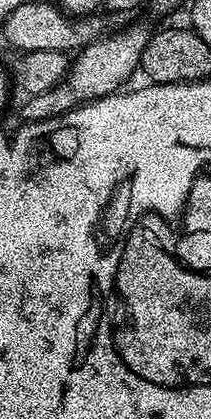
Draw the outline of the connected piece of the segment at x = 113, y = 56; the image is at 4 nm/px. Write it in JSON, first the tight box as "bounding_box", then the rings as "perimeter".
{"bounding_box":[22,24,152,123],"perimeter":[[[144,24],[126,27],[115,35],[103,34],[101,39],[89,43],[73,56],[66,78],[57,83],[48,93],[29,96],[22,107],[22,119],[27,123],[39,123],[45,119],[55,119],[91,99],[115,94],[127,86],[126,78],[139,70],[142,54],[148,45],[152,31]]]}

